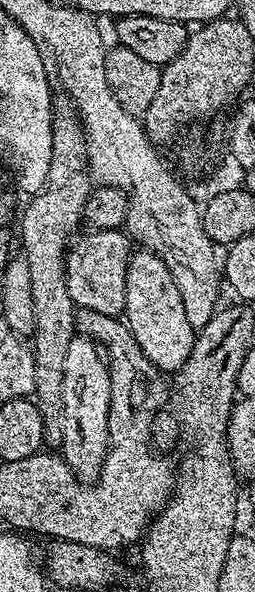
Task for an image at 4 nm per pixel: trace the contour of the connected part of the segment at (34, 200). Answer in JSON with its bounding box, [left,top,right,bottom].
[17,98,93,450]

